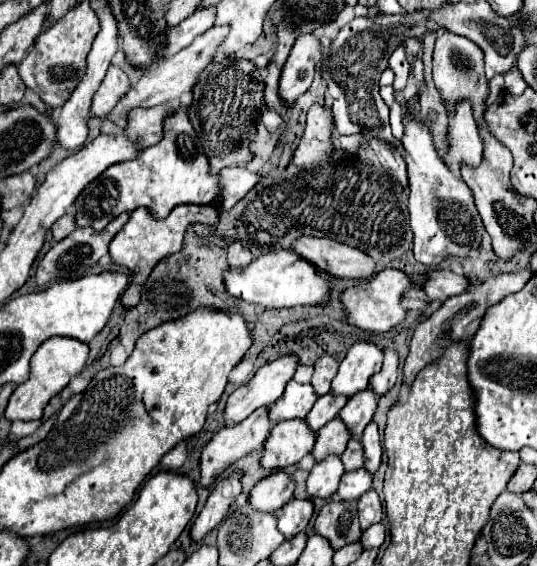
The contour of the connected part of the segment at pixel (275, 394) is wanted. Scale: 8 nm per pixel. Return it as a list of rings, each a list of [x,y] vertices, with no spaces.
[[[283,356],[275,362],[261,366],[255,376],[239,386],[225,404],[225,424],[233,426],[243,422],[257,408],[273,404],[283,396],[287,382],[293,378],[297,368],[295,356]]]

